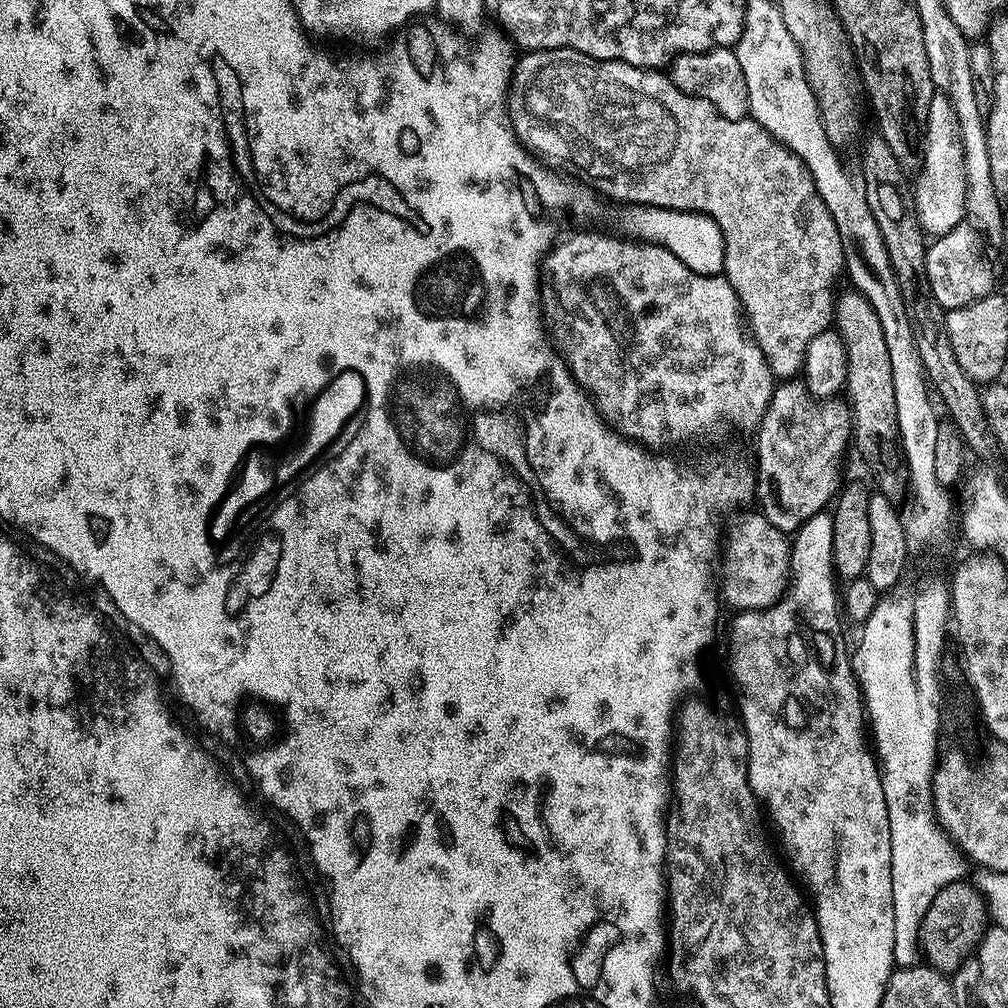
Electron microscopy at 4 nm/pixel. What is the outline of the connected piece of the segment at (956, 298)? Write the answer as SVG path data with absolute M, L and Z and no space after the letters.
M971 223L954 226L946 234L935 237L927 245L925 254L925 274L927 291L945 310L961 308L983 296L993 295L996 284L996 272L984 253L985 237Z

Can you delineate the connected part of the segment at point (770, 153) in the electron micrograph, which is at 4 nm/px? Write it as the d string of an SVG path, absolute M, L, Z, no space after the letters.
M532 50L532 80L528 80L528 60L521 55L514 69L515 83L526 86L531 102L539 109L542 117L560 120L564 124L572 124L572 128L580 128L596 148L604 148L612 160L620 160L621 164L631 166L646 165L650 174L650 190L642 197L642 204L647 208L659 208L667 210L672 214L683 214L686 212L698 212L713 219L718 229L721 230L725 242L725 262L723 275L728 277L730 286L736 292L740 300L740 311L746 321L747 331L751 339L762 350L766 362L770 366L773 377L792 378L801 371L804 366L804 355L806 355L810 342L818 338L818 334L829 331L834 320L834 296L832 298L832 287L836 284L839 276L845 275L844 247L842 238L838 234L838 226L834 224L834 218L830 210L826 208L826 202L816 194L816 187L808 169L804 167L802 158L797 156L781 144L779 140L773 140L772 135L755 120L745 118L743 120L727 120L723 114L706 98L698 98L686 94L678 88L672 80L671 75L660 70L650 68L635 68L621 60L596 60L596 68L592 64L560 64L560 56L544 56L539 50Z

